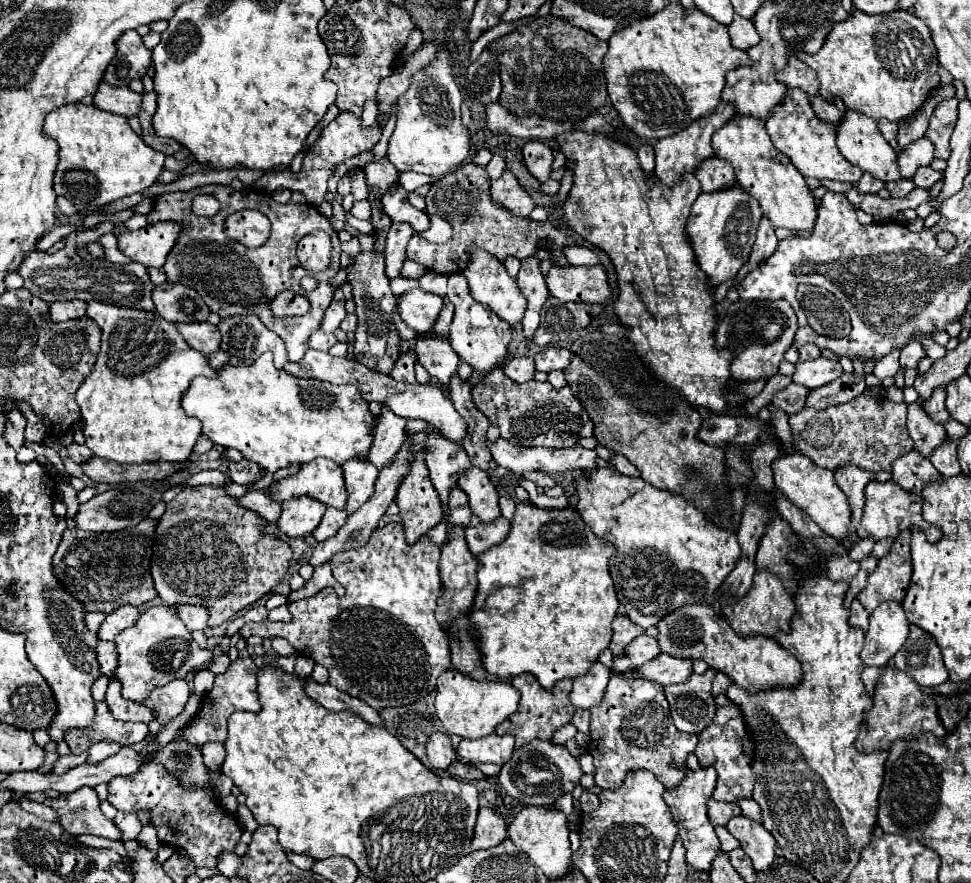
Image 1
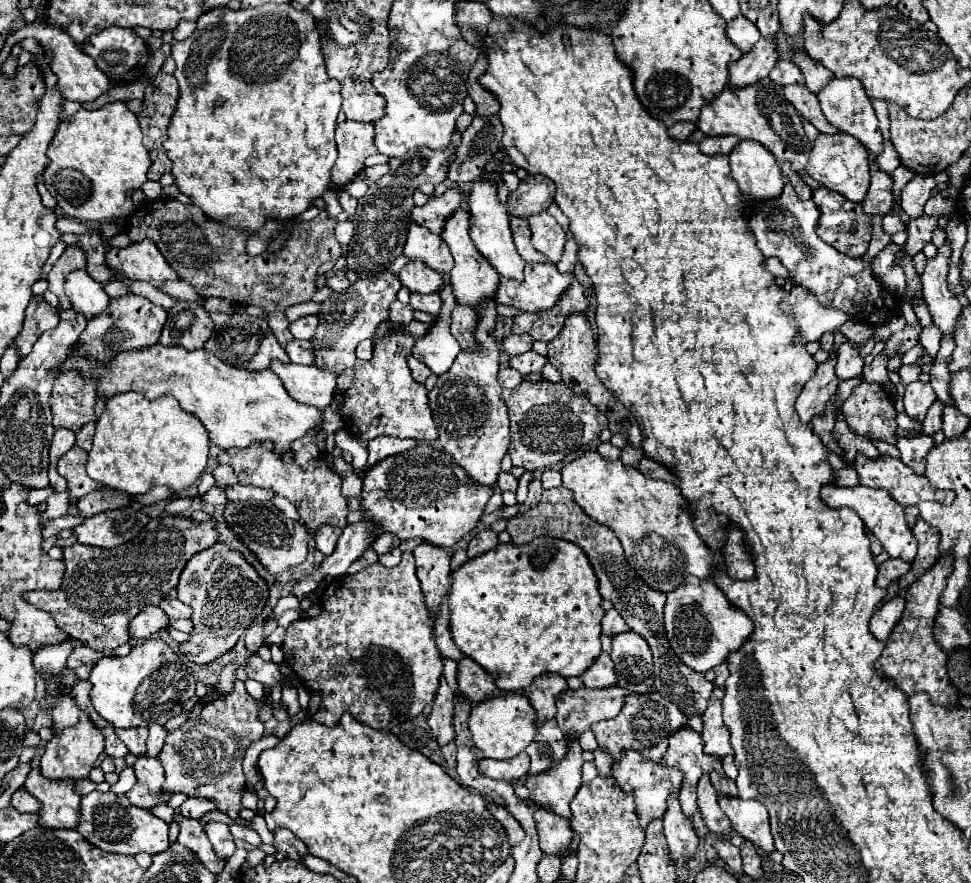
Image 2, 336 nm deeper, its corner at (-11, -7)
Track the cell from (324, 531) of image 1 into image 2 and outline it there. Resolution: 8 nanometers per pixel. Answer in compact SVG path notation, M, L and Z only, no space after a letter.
M320 526L320 530L314 532L314 542L316 542L316 548L324 554L324 556L330 556L336 548L336 540L340 536L340 528L338 526Z

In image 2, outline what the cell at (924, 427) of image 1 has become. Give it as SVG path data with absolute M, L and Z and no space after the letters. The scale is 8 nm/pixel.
M912 382L904 388L904 408L906 414L914 420L924 420L926 410L930 408L930 404L936 400L936 394L932 390L930 384L922 384L922 382Z

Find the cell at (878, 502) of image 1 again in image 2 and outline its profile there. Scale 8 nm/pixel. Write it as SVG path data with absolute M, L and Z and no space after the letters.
M856 456L854 468L856 468L856 472L858 472L858 480L860 480L862 486L886 490L902 508L916 506L916 504L920 504L922 500L934 500L934 502L940 502L940 504L944 504L944 506L954 500L954 492L952 492L952 490L938 490L938 488L930 486L928 480L926 480L926 476L916 476L900 458L880 456L880 458L876 458L876 460L868 460L868 458Z

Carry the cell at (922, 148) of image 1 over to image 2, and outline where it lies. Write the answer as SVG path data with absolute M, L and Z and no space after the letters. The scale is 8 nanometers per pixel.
M914 174L912 180L902 188L902 208L910 218L920 218L924 212L924 204L930 198L936 186L934 176L930 174Z

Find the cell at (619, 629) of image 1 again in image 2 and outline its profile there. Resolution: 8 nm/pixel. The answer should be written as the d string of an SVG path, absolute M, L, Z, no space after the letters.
M608 610L602 618L602 634L606 636L616 636L622 632L630 632L630 626L624 622L624 618L620 616L618 610Z

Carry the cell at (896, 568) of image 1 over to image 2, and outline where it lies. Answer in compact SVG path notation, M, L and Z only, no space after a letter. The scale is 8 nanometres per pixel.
M918 518L912 532L914 532L914 536L918 540L918 554L916 554L916 558L912 562L910 572L904 574L898 580L898 588L900 588L898 594L904 594L910 588L910 584L920 578L920 574L924 574L928 568L932 568L940 560L940 552L938 552L940 534L938 534L938 530L928 526L922 518Z

